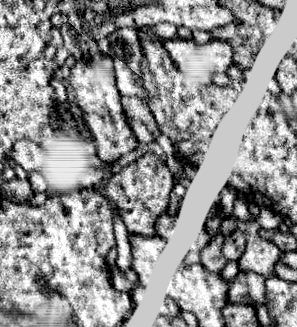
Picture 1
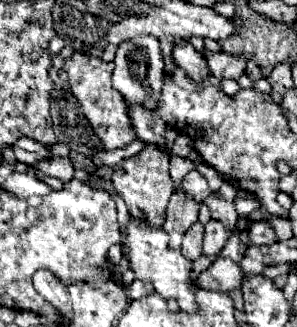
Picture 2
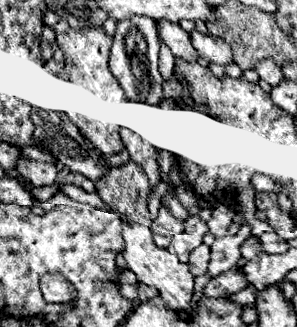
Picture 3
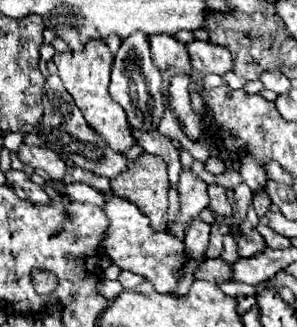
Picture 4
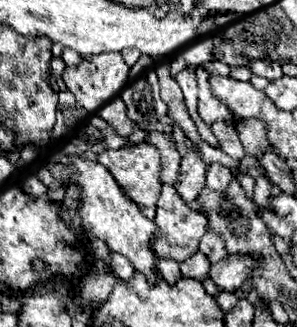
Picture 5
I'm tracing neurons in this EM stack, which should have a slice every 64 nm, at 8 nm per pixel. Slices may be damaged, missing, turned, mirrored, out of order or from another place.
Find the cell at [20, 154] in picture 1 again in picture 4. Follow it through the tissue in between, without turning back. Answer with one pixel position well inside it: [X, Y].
[13, 140]

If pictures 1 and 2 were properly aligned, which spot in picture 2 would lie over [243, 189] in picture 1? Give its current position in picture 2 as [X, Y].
[219, 175]

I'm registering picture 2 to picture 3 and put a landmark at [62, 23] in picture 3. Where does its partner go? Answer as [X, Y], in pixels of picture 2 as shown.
[64, 47]

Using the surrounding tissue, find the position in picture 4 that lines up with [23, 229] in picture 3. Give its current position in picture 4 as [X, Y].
[13, 217]

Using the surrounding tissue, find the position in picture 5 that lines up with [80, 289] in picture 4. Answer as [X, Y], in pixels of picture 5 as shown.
[79, 276]

